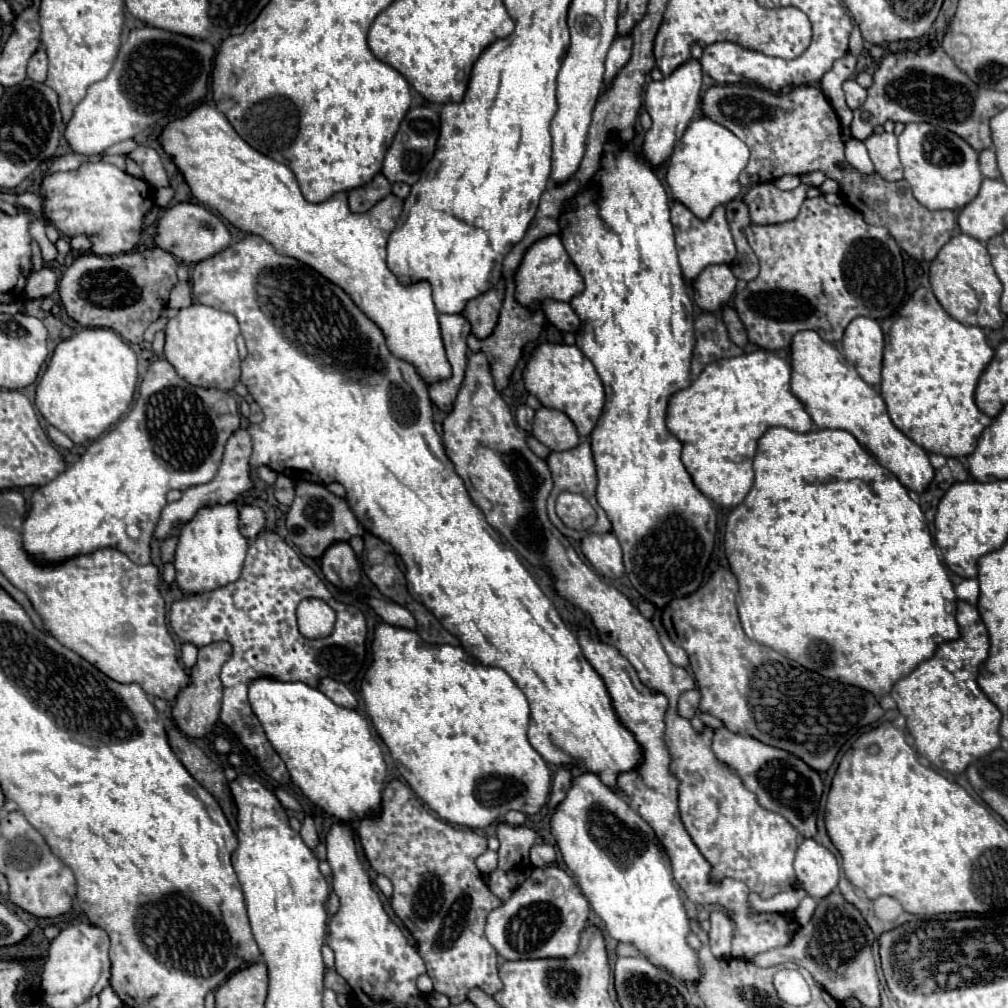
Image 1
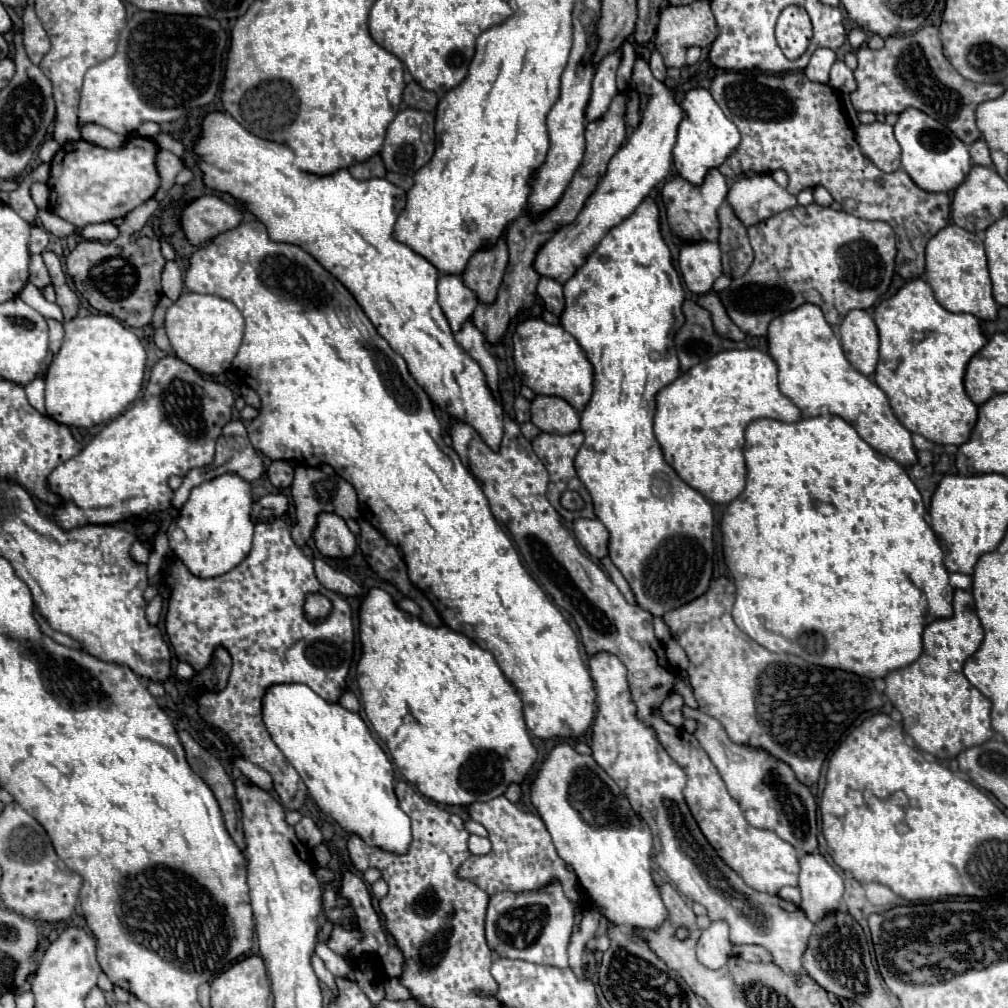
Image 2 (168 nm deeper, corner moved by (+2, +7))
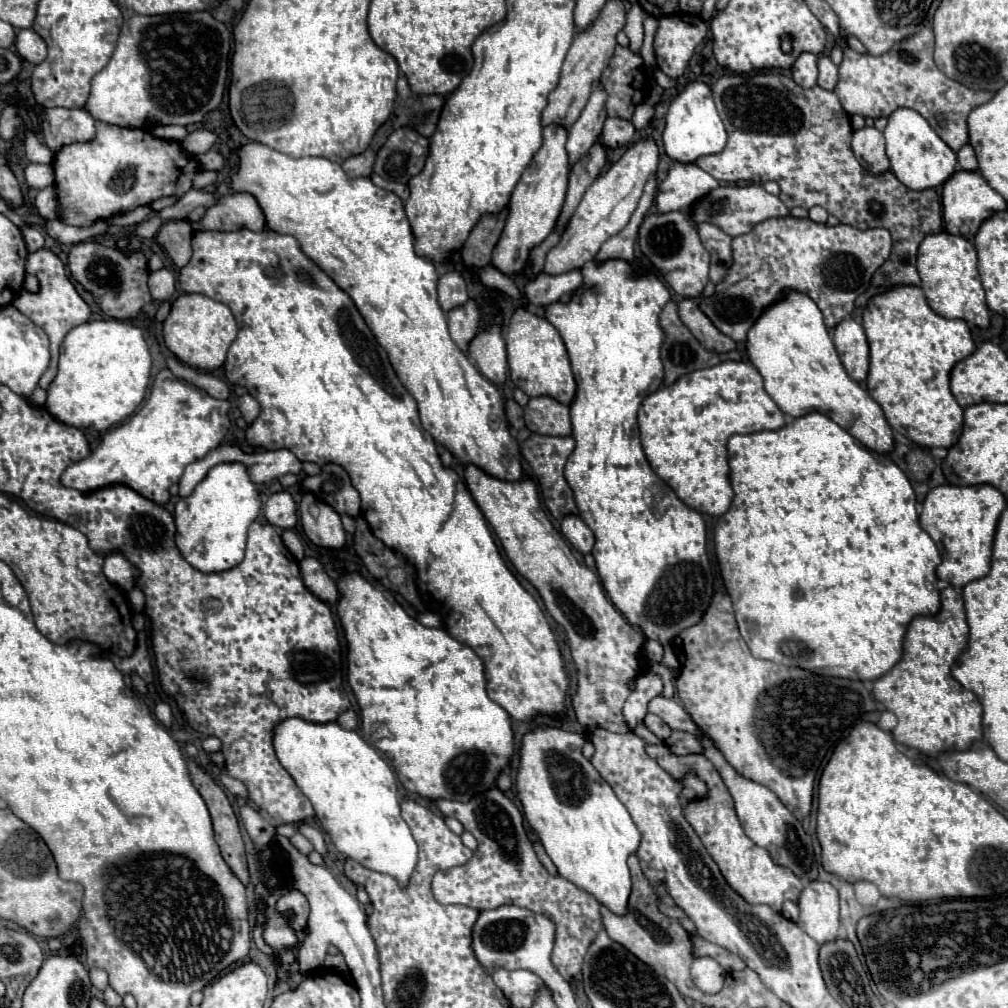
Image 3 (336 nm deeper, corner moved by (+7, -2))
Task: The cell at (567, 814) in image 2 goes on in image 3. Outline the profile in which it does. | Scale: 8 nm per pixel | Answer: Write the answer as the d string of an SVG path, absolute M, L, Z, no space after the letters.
M535 729L523 737L521 763L517 773L517 797L521 805L525 801L525 819L539 835L547 855L557 867L557 873L571 881L575 887L593 895L603 907L615 915L627 915L629 895L631 895L631 873L627 859L637 853L641 843L641 833L635 827L629 811L617 799L613 789L603 781L597 769L581 755L581 747L587 737L569 733L563 729Z

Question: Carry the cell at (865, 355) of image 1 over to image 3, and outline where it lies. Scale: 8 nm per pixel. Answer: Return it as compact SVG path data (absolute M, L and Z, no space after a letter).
M843 319L833 333L833 343L851 379L865 381L869 373L869 343L865 331L853 319Z

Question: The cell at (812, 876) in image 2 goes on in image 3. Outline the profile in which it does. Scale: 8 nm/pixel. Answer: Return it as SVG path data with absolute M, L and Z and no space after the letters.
M809 881L799 897L801 929L817 943L833 941L839 933L839 893L831 883Z

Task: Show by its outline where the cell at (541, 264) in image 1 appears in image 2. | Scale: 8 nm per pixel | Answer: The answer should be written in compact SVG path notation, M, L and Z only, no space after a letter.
M636 56L634 72L632 72L632 84L638 92L650 92L650 102L642 114L640 126L632 132L632 136L626 140L626 144L612 156L606 176L596 184L594 192L590 194L590 200L586 200L586 208L578 214L578 218L562 226L538 252L534 266L542 276L554 278L558 282L566 282L574 276L574 272L586 262L586 258L594 252L594 248L600 244L602 236L618 226L622 220L626 220L650 194L650 190L662 182L670 168L672 168L672 148L676 142L678 124L684 116L682 108L674 100L672 90L656 80L648 68L648 62L642 56Z

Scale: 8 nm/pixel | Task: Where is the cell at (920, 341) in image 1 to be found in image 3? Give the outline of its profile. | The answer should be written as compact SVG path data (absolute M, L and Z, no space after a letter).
M897 287L885 291L869 301L863 311L863 327L867 333L869 349L871 349L871 365L867 375L867 391L881 405L887 423L891 429L911 439L921 447L953 447L963 429L963 409L957 405L951 389L949 375L951 369L969 357L975 351L975 343L971 339L971 331L961 319L945 319L937 315L929 305L921 291L921 287Z

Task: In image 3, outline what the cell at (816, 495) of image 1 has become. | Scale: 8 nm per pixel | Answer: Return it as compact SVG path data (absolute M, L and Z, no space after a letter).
M809 413L799 419L789 421L785 427L777 431L759 431L749 435L733 435L727 443L729 451L729 467L731 467L731 485L735 491L733 503L725 515L719 517L713 534L715 553L719 559L723 583L733 601L735 619L751 649L753 657L767 659L773 663L801 667L813 671L817 675L827 677L845 677L855 681L875 681L885 675L893 665L897 665L903 657L903 637L907 633L909 623L919 615L937 615L941 609L941 595L937 589L937 567L941 563L941 553L933 539L921 529L917 517L917 501L911 483L905 473L891 462L888 456L879 455L863 447L851 437L845 429L841 429L835 421L831 421L823 413Z

